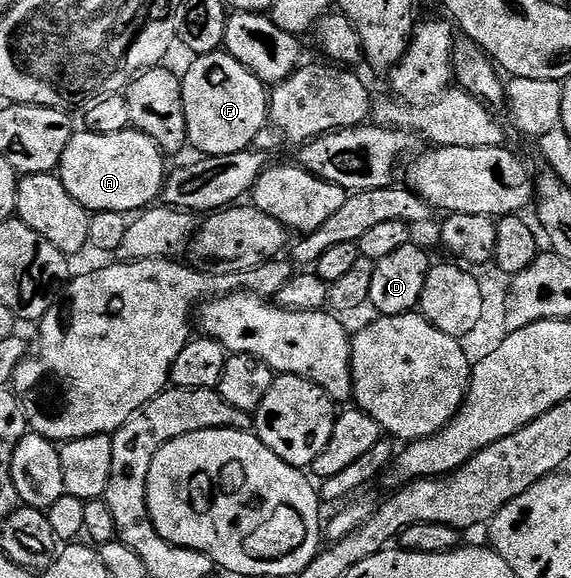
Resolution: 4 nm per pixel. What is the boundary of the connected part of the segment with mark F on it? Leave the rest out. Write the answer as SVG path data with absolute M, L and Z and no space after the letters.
M225 50L199 55L182 81L182 105L189 147L203 157L227 156L247 151L256 134L268 124L268 88Z

